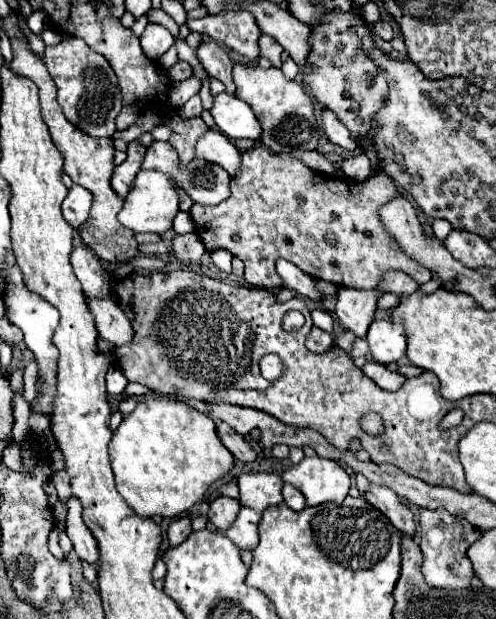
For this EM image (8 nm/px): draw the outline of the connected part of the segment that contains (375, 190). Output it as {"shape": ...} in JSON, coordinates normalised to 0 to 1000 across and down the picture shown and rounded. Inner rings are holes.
{"shape":[[[514,236],[490,246],[486,255],[486,284],[474,284],[466,291],[466,317],[438,333],[389,330],[385,352],[393,362],[393,375],[405,381],[421,407],[450,401],[490,420],[494,452],[506,462],[538,468],[567,465],[567,449],[554,439],[558,417],[579,417],[639,452],[724,452],[728,468],[756,465],[784,436],[817,439],[841,459],[857,459],[869,452],[869,439],[837,420],[825,420],[825,414],[813,414],[808,401],[800,401],[800,394],[792,394],[792,388],[784,388],[784,378],[768,368],[760,336],[788,323],[800,310],[788,288],[756,281],[732,294],[683,291],[619,271],[587,249],[550,249],[530,236]],[[659,381],[671,381],[675,391],[659,391]]]}

